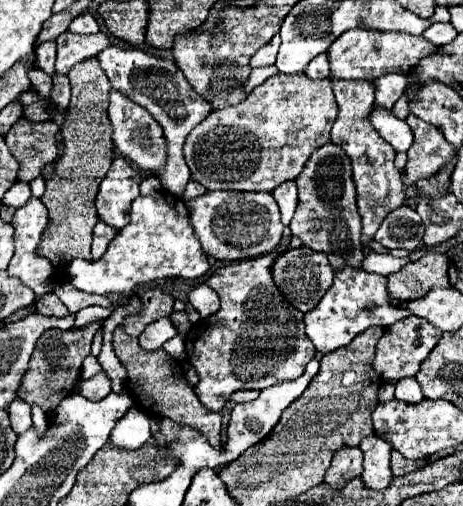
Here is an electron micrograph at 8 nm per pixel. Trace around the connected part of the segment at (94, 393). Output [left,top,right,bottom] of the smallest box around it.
[79,372,111,402]

